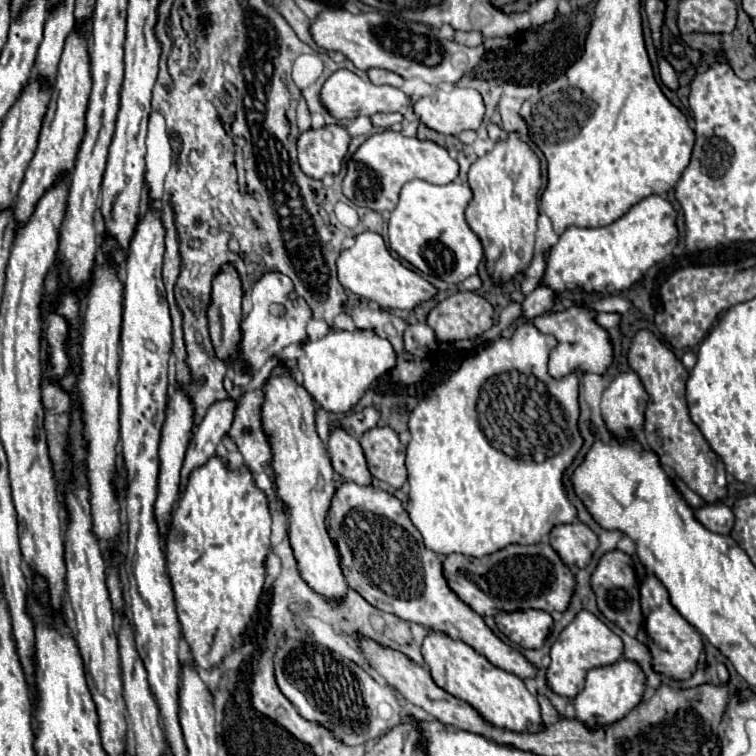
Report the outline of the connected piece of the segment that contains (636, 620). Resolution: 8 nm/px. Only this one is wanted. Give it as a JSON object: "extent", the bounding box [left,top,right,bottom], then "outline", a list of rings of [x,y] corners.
{"extent":[591,550,643,636],"outline":[[[613,550],[613,552],[603,554],[603,558],[599,560],[599,564],[591,576],[591,588],[597,596],[599,610],[611,622],[615,622],[623,632],[627,632],[629,636],[637,636],[637,632],[643,626],[643,614],[639,608],[639,582],[637,582],[635,570],[633,570],[631,556],[621,550]]]}

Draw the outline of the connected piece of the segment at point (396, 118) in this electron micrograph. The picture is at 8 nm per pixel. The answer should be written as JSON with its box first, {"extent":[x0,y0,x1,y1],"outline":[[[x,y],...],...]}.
{"extent":[371,114,403,128],"outline":[[[375,114],[375,116],[371,116],[371,122],[373,122],[373,126],[379,126],[379,128],[393,128],[395,124],[399,124],[403,120],[403,116],[401,114]]]}

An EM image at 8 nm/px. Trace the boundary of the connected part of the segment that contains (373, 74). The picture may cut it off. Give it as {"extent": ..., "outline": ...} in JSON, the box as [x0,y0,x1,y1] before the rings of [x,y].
{"extent":[367,68,403,88],"outline":[[[371,68],[367,70],[367,78],[377,84],[377,86],[383,86],[383,84],[389,84],[389,86],[395,86],[395,88],[401,88],[403,86],[403,78],[393,74],[393,72],[387,72],[387,70],[377,70],[377,68]]]}

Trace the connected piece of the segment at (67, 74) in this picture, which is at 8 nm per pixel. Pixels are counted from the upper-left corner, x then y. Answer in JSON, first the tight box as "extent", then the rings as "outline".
{"extent":[15,20,91,224],"outline":[[[83,20],[81,26],[75,26],[65,40],[63,56],[59,62],[59,78],[55,78],[53,100],[49,102],[49,110],[43,118],[43,128],[39,136],[37,152],[25,172],[25,180],[15,200],[15,220],[23,224],[27,216],[31,216],[31,208],[35,208],[35,200],[43,196],[47,188],[51,188],[53,180],[59,172],[69,172],[75,164],[75,156],[79,150],[79,142],[85,134],[85,112],[91,94],[91,72],[89,72],[89,40],[91,30],[89,22]]]}

